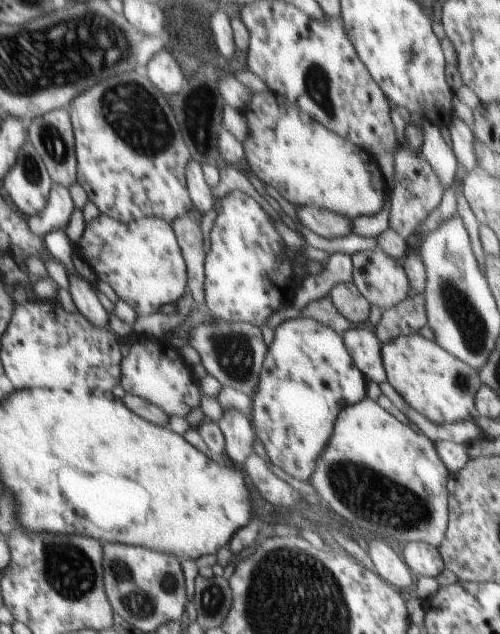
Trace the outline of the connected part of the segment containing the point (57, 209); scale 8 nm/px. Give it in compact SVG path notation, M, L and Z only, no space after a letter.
M55 182L49 207L43 214L37 214L29 219L31 229L43 237L54 229L67 229L76 209L71 189Z

